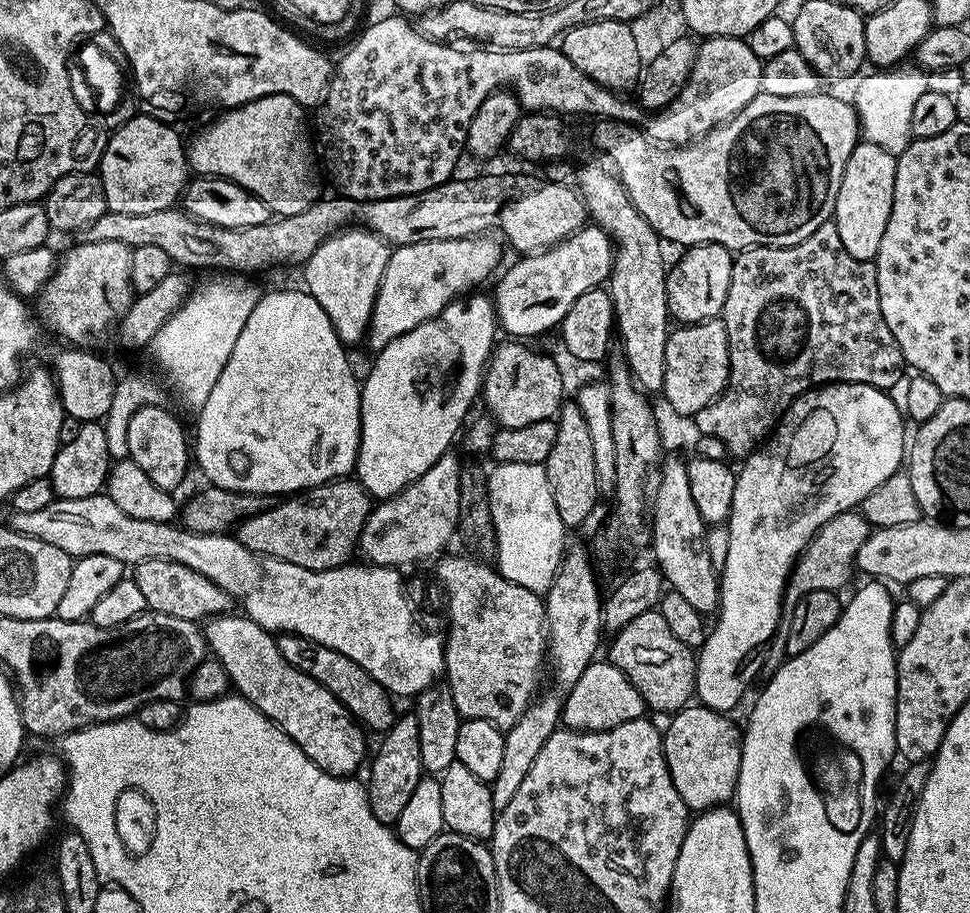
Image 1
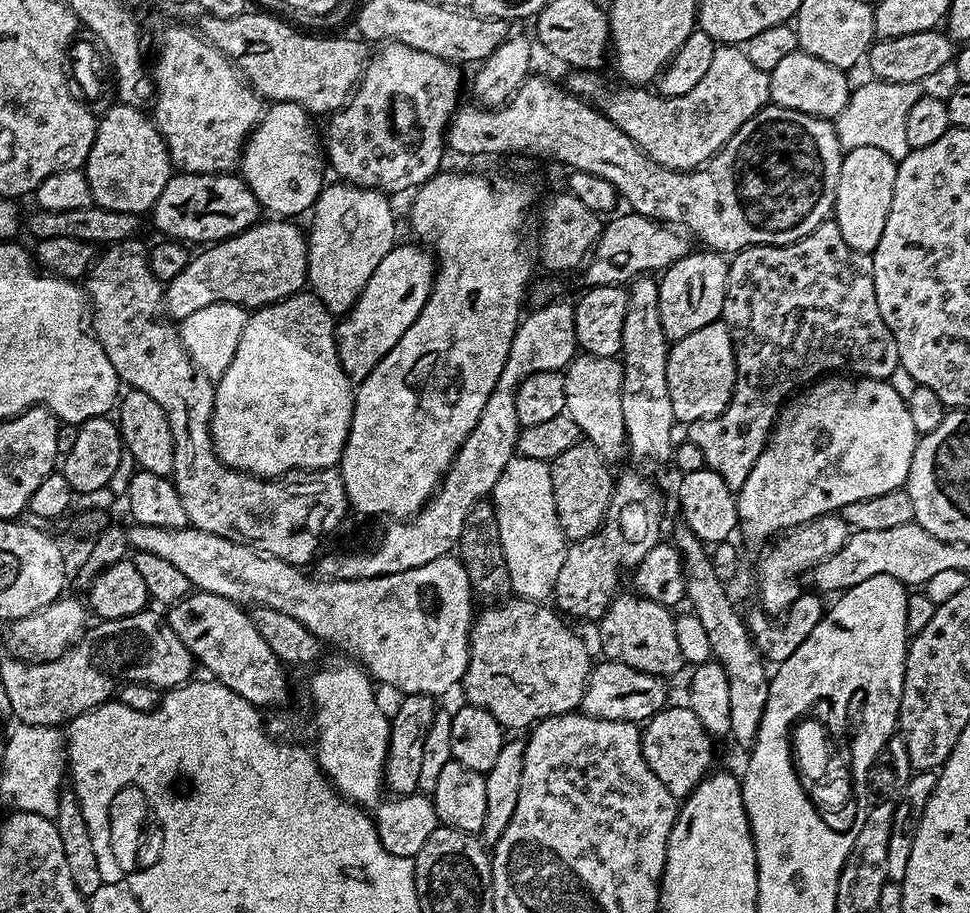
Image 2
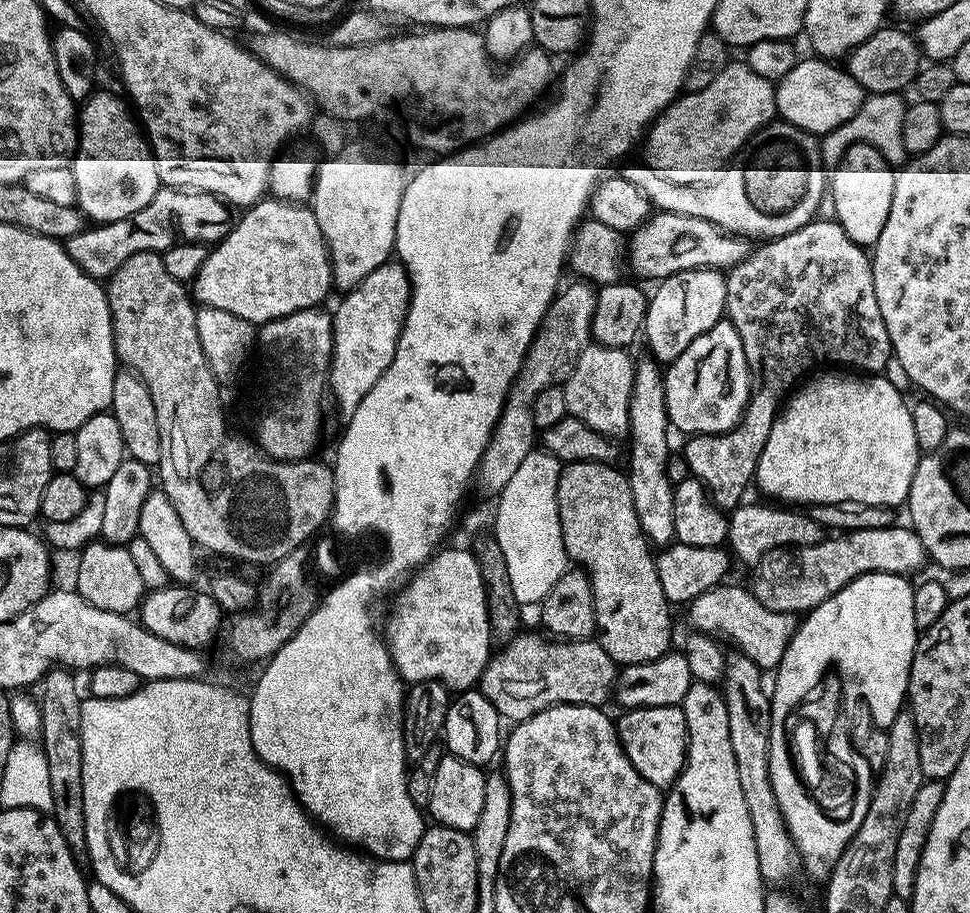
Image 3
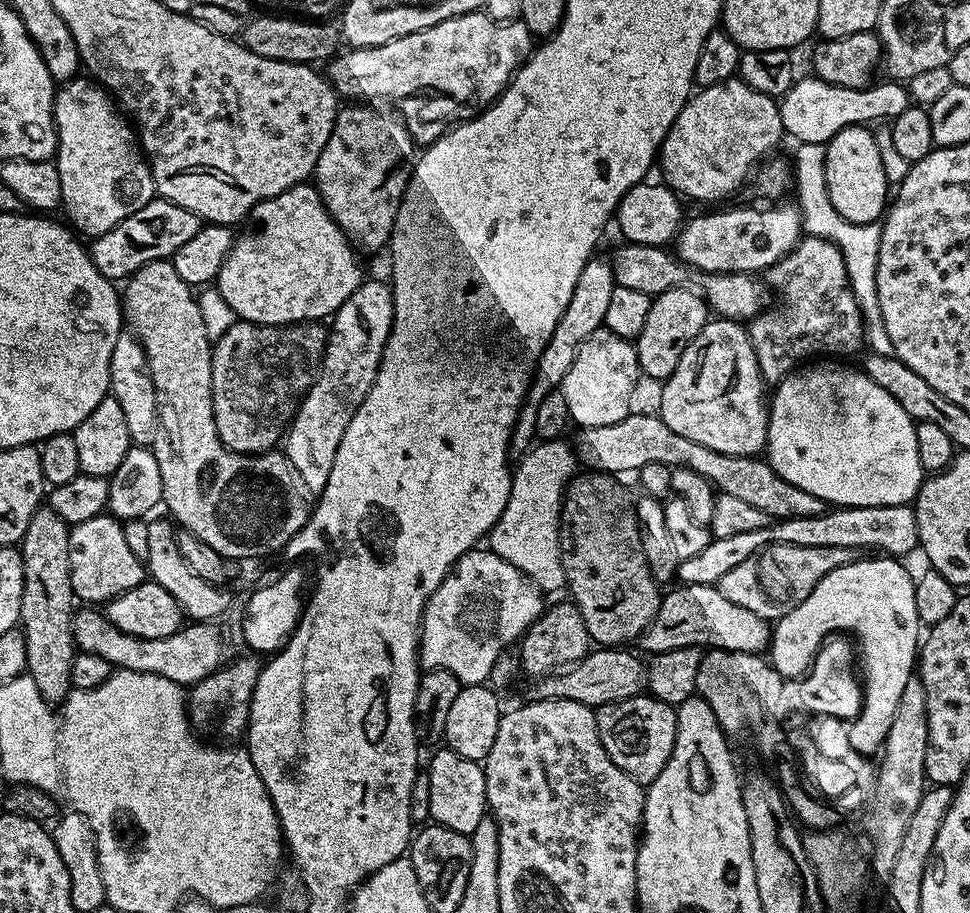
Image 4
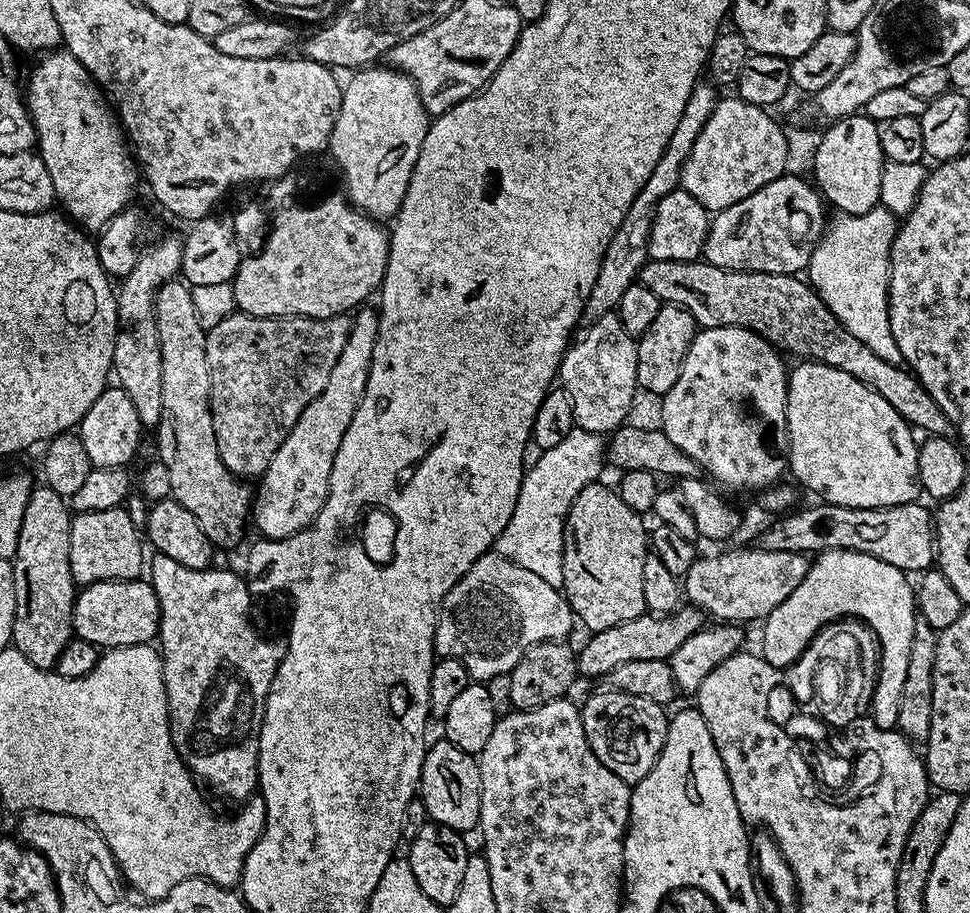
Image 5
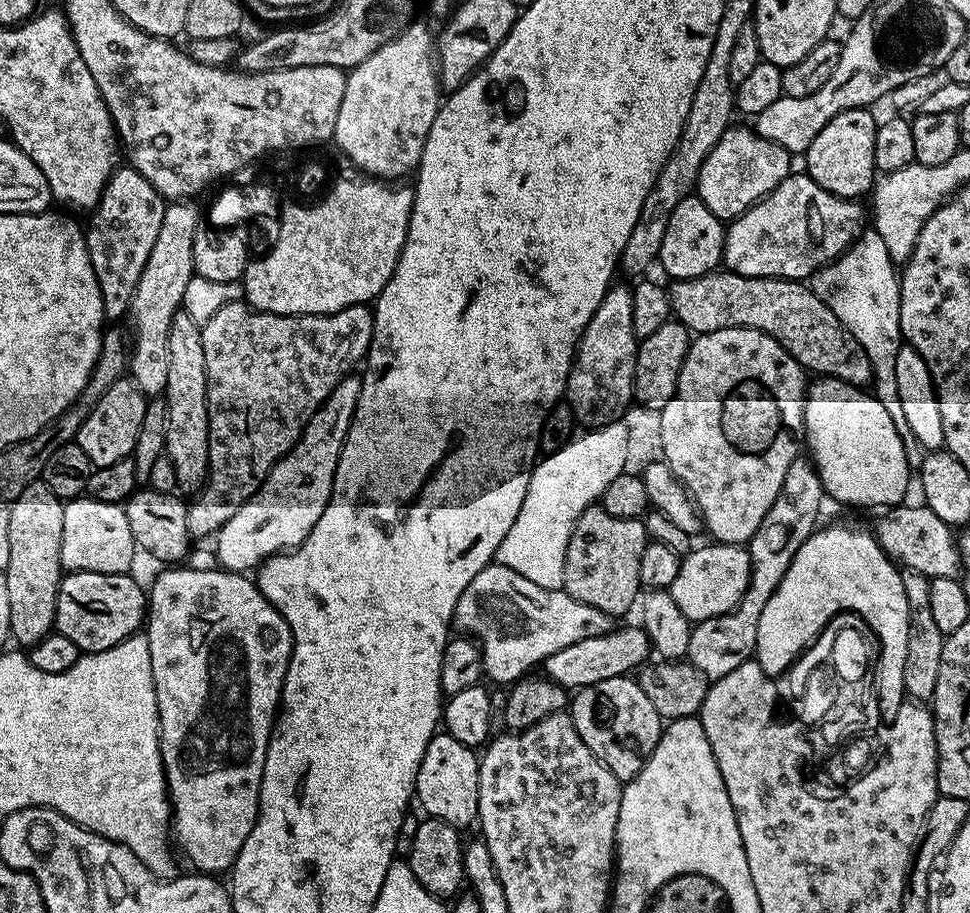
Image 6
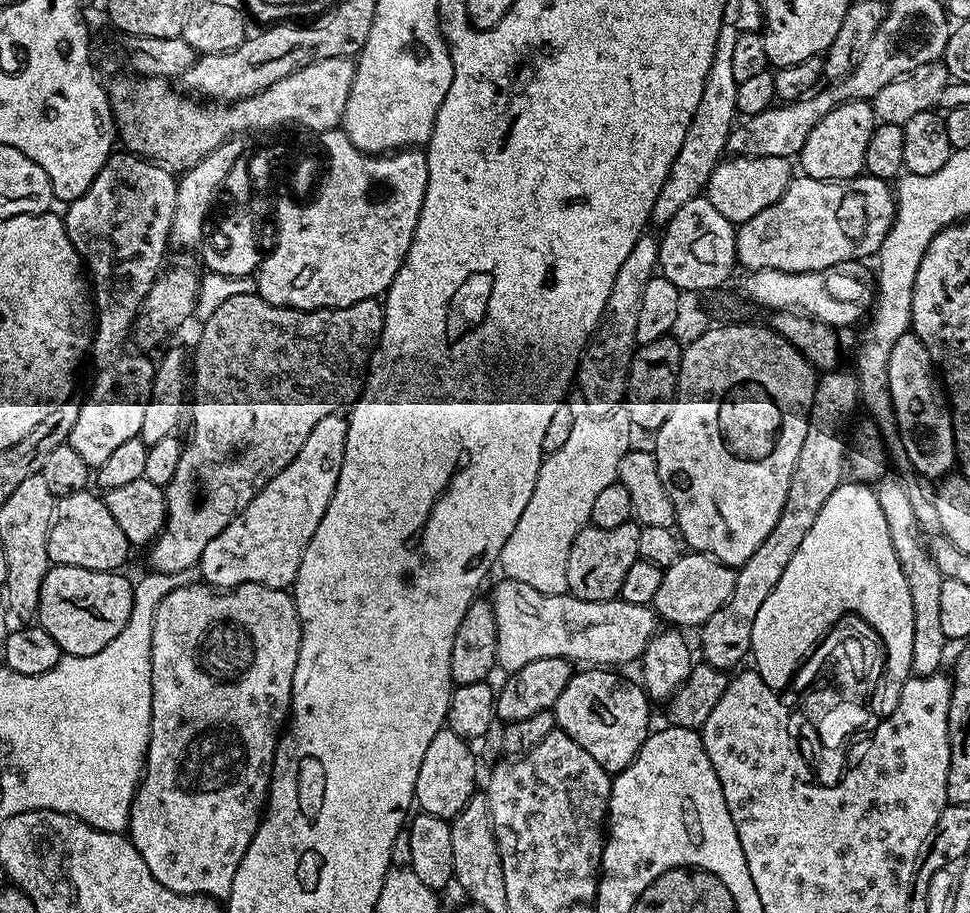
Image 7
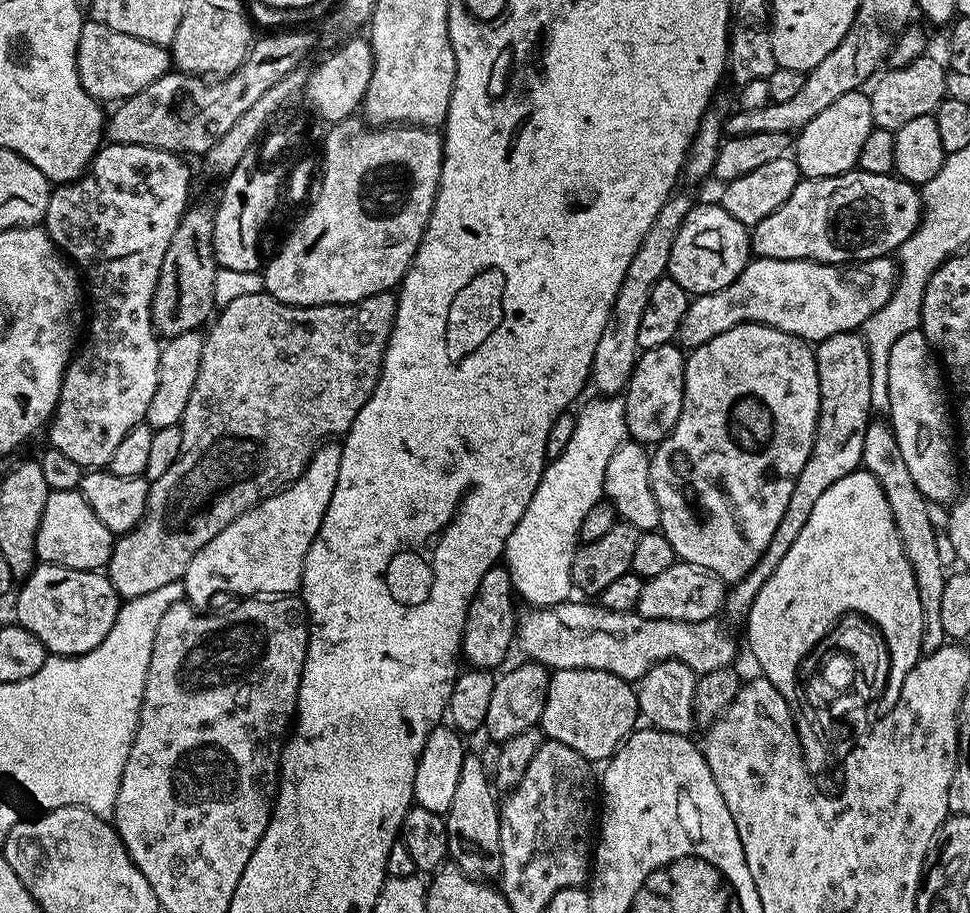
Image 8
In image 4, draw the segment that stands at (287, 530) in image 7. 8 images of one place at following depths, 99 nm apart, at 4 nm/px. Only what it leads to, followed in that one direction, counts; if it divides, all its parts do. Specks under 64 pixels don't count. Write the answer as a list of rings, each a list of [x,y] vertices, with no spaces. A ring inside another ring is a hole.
[[[372,278],[365,279],[331,317],[318,375],[300,401],[282,440],[282,451],[292,464],[293,473],[309,493],[318,494],[330,478],[334,454],[338,454],[338,442],[342,442],[342,434],[346,434],[350,418],[354,418],[366,394],[370,394],[370,386],[374,386],[393,318],[391,287],[385,281],[383,284]]]

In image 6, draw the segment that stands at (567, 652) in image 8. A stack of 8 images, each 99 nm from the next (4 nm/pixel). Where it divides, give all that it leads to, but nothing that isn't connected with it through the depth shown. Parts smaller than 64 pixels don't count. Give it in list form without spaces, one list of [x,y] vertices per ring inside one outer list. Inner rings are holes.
[[[493,562],[478,570],[478,575],[471,580],[470,586],[462,590],[462,598],[458,598],[454,624],[463,635],[472,637],[479,646],[484,659],[484,676],[496,684],[511,686],[525,674],[531,673],[535,664],[537,667],[547,656],[558,654],[558,650],[578,642],[583,636],[597,636],[612,631],[614,620],[602,610],[594,610],[594,606],[578,602],[563,590],[542,590],[542,586],[522,578],[522,574],[510,570],[510,566]]]

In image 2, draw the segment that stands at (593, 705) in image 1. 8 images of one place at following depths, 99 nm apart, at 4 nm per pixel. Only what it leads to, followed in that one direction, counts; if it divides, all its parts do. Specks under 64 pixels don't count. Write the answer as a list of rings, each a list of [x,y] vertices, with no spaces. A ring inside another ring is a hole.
[[[601,659],[593,667],[590,678],[586,682],[586,694],[582,694],[579,711],[585,716],[593,716],[599,720],[613,720],[614,722],[647,722],[651,716],[658,714],[668,703],[668,688],[659,676],[651,676],[642,670],[634,670],[634,666],[626,666],[620,660]]]

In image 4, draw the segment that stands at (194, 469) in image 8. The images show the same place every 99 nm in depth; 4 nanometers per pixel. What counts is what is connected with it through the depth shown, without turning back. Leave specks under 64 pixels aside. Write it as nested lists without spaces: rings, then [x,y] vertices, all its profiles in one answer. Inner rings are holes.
[[[237,319],[234,326],[230,326],[230,330],[226,330],[226,334],[222,334],[222,338],[215,340],[212,346],[212,409],[214,410],[214,426],[218,430],[218,438],[222,438],[222,442],[226,448],[229,448],[231,452],[242,452],[245,456],[258,456],[261,452],[273,451],[281,443],[282,437],[285,435],[286,429],[292,422],[292,417],[296,415],[298,411],[298,405],[301,400],[304,399],[304,394],[307,392],[312,381],[314,379],[314,373],[319,369],[320,360],[324,356],[324,347],[328,341],[328,328],[320,322],[305,322],[302,324],[251,324],[249,320]]]

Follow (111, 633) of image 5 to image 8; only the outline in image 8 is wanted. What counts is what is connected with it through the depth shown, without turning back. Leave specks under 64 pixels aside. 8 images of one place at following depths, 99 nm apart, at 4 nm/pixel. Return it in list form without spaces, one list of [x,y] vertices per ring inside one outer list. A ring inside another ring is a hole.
[[[37,563],[19,588],[15,593],[15,623],[30,630],[30,634],[42,642],[45,653],[52,656],[81,656],[94,650],[94,646],[110,634],[110,626],[114,626],[122,603],[122,597],[114,590],[110,578],[100,570],[87,572]]]

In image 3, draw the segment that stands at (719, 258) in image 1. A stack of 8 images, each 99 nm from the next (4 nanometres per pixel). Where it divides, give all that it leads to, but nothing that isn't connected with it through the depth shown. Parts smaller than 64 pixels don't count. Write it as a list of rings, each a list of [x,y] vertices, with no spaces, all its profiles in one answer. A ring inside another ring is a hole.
[[[695,268],[666,277],[655,285],[644,319],[643,343],[648,343],[647,355],[661,366],[673,364],[706,330],[710,330],[725,315],[726,276],[715,268]]]

